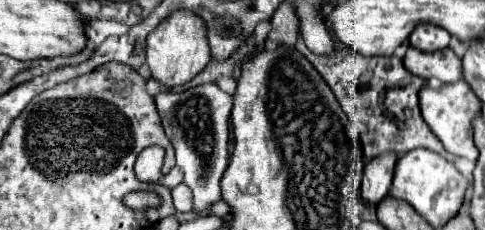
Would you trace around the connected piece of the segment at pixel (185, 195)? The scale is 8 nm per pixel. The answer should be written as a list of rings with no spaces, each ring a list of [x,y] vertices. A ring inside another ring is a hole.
[[[178,184],[176,188],[172,188],[172,198],[174,198],[174,206],[178,212],[192,210],[192,192],[186,184]]]

